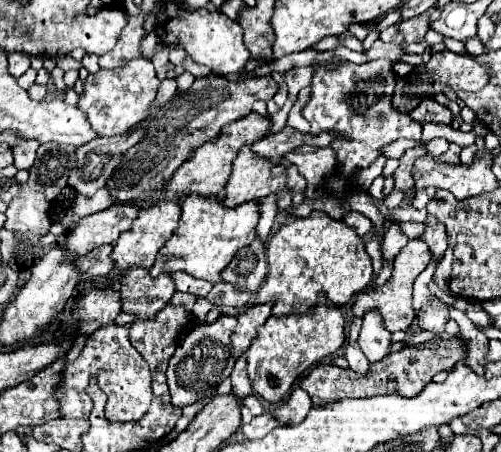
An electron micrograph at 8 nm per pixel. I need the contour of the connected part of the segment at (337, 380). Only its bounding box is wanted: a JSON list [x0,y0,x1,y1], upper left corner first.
[299,336,467,408]

